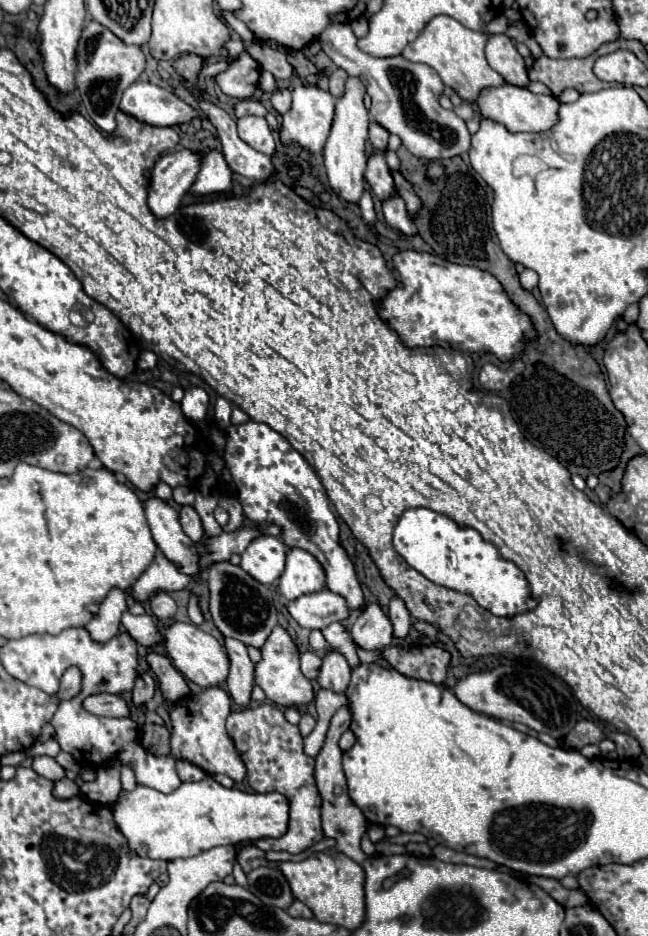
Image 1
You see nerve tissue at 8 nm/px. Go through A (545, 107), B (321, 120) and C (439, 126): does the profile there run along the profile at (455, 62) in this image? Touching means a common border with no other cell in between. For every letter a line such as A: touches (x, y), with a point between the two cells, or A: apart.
A: touches (479, 95)
B: apart
C: touches (427, 66)

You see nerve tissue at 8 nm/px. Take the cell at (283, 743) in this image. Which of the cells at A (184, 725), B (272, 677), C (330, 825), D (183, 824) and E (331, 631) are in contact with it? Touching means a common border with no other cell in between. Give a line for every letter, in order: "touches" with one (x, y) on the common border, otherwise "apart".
A: touches (235, 746)
B: touches (276, 705)
C: touches (319, 796)
D: touches (289, 812)
E: apart

